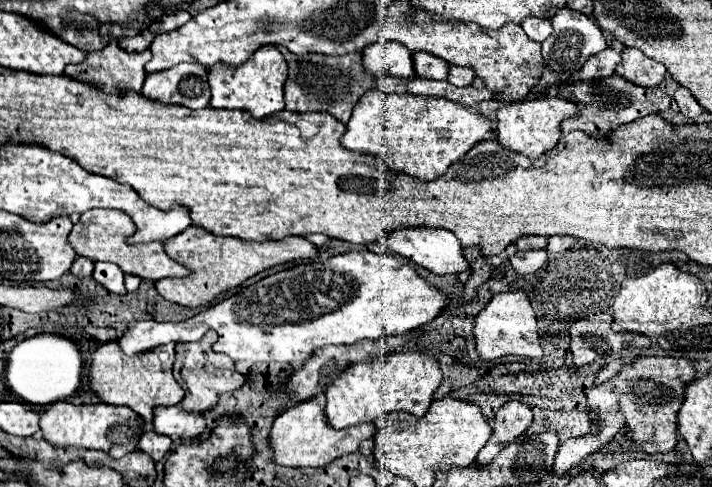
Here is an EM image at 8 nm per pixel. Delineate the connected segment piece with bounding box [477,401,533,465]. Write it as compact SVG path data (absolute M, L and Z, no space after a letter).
M519 401L505 403L495 415L493 435L487 441L487 445L479 451L477 463L487 465L503 447L507 447L507 443L523 435L529 429L531 421L533 421L533 409L529 405L523 405Z

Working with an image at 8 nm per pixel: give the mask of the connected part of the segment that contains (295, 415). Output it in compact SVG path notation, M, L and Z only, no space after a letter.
M307 399L301 403L295 403L291 407L287 407L273 423L271 429L271 445L275 451L275 463L285 465L285 467L325 467L327 463L331 463L337 457L343 457L347 453L355 453L359 449L359 443L363 439L371 439L377 431L375 423L361 423L355 425L355 431L347 429L333 429L327 423L325 411L319 405L319 401Z

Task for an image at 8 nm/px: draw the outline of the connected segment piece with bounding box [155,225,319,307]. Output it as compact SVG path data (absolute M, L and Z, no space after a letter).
M191 225L187 231L167 239L163 243L167 255L191 269L191 275L185 279L159 279L155 281L155 289L171 303L179 303L185 307L201 307L213 303L219 295L240 286L245 279L267 271L275 265L285 265L291 261L317 259L319 249L307 241L305 237L287 237L281 241L243 241L239 237L219 237L211 231Z

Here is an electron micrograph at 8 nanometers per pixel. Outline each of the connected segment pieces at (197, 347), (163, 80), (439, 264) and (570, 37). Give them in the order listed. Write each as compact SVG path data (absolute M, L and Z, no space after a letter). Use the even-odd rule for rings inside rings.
M208 332L195 343L177 343L175 345L175 379L185 391L185 397L181 401L183 411L203 413L217 403L221 393L239 389L245 383L245 375L235 369L235 363L229 357L219 357L211 349L213 341L215 341L215 336L211 337Z
M179 63L147 75L141 93L163 103L177 103L191 109L207 107L211 99L207 71L199 63Z
M433 227L397 229L397 231L391 231L383 239L383 245L389 251L401 255L401 257L407 257L411 263L421 265L421 267L433 271L435 275L459 275L459 273L463 273L463 271L469 269L457 237L451 231L447 231L447 229L433 229Z
M559 7L557 13L551 17L551 25L553 25L553 33L543 41L541 53L543 53L545 65L561 75L569 75L577 71L587 61L589 55L595 55L607 47L607 37L603 29L587 15L573 11L569 7Z

